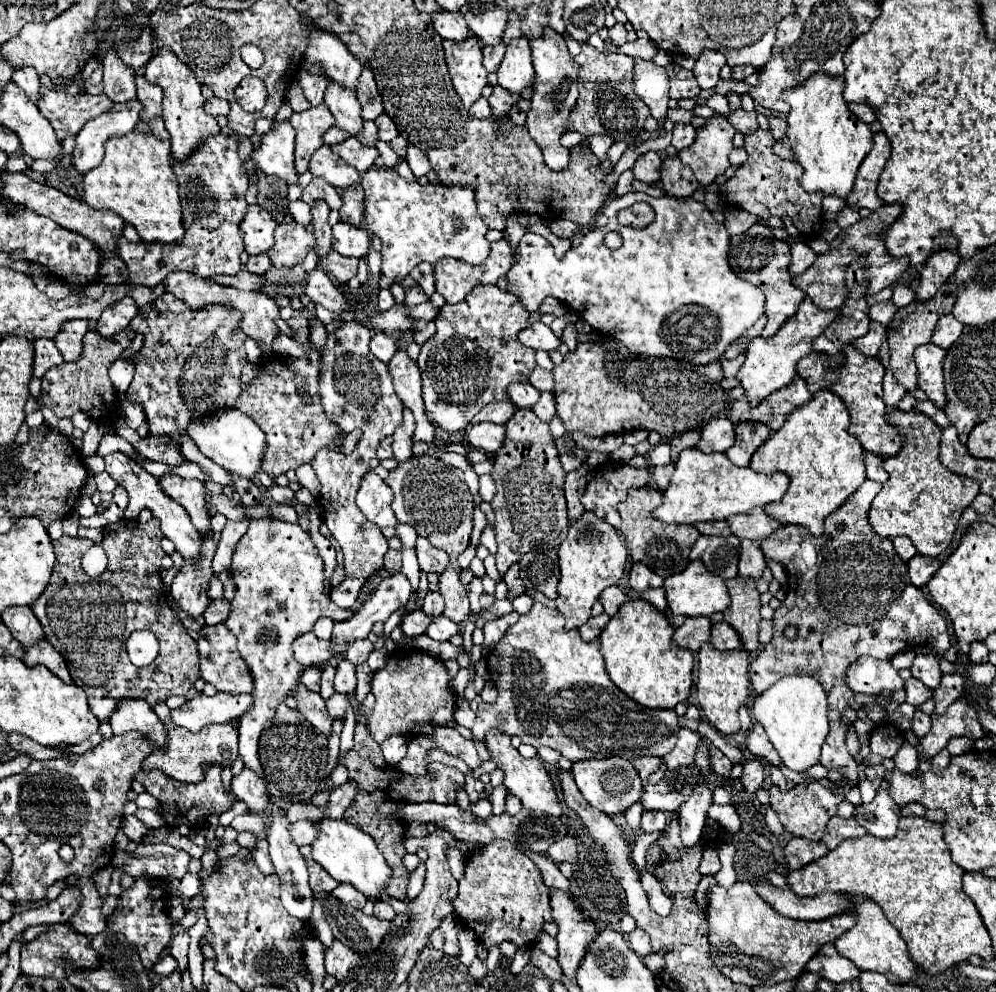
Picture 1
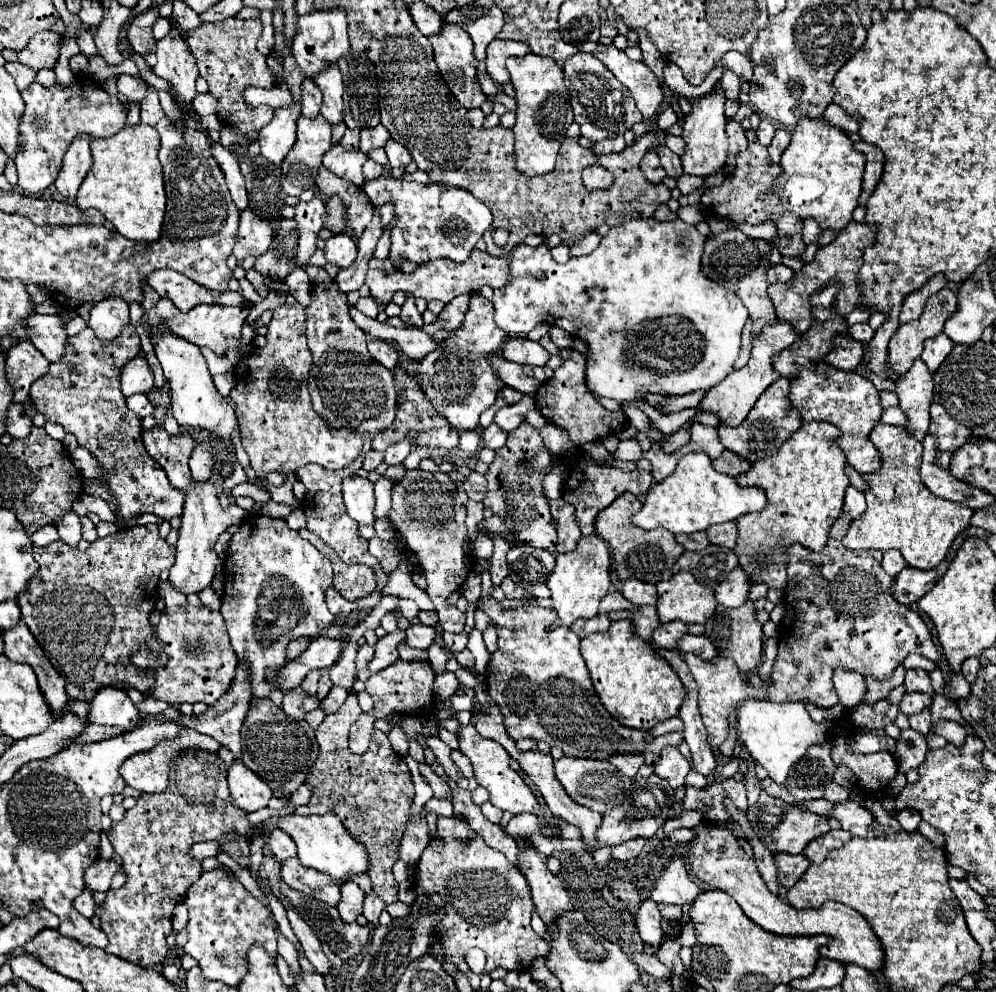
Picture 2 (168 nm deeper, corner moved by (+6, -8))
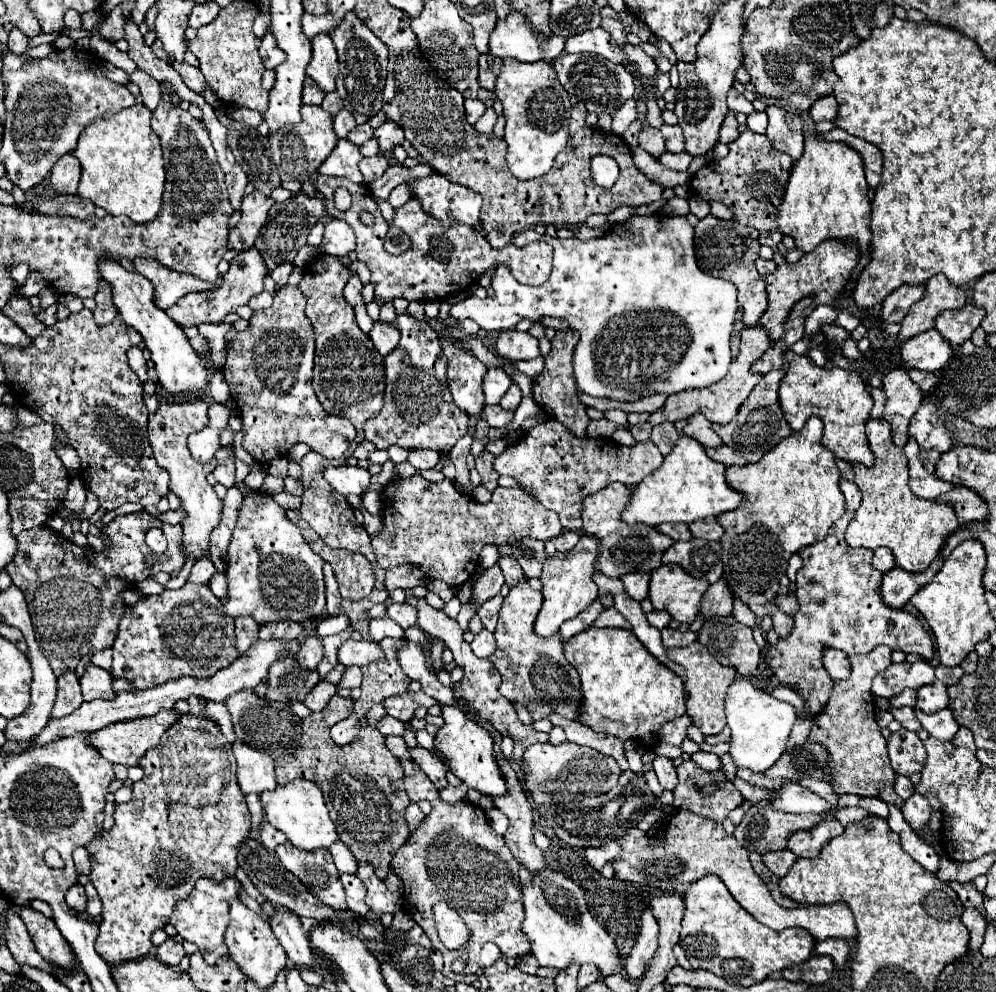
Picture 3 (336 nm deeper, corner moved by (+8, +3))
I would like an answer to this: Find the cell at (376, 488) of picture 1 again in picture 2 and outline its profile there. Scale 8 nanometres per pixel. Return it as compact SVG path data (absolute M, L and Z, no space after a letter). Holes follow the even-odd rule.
M359 475L347 477L343 481L343 501L351 519L359 525L373 525L375 523L375 495L373 483Z

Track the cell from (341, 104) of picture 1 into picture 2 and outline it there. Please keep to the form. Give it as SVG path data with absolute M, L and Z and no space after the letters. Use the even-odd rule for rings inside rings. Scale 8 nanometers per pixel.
M329 67L327 71L313 77L313 81L323 91L323 105L321 115L331 123L343 121L343 79L337 67Z

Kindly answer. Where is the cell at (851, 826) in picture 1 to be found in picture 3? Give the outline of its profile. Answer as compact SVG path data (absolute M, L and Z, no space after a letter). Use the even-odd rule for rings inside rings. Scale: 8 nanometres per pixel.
M825 816L817 826L813 826L811 830L801 830L795 832L789 842L787 842L787 850L791 850L795 856L799 858L815 858L821 848L835 836L843 834L843 826L837 818L833 816Z

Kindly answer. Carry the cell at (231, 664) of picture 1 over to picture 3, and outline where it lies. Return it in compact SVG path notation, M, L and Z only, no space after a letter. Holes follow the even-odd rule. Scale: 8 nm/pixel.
M187 582L179 590L165 590L159 596L145 596L139 602L127 606L125 616L119 620L119 634L113 644L113 664L111 676L125 678L135 688L153 688L167 680L175 680L181 676L193 678L209 678L217 670L229 666L239 656L235 646L235 626L233 618L221 612L221 600L209 590L205 584Z

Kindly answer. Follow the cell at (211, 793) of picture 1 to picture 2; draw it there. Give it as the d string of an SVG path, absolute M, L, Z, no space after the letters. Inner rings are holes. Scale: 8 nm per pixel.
M189 749L185 755L177 757L173 761L173 775L171 775L171 789L165 793L141 793L137 799L137 805L127 811L125 819L121 823L113 823L109 841L117 855L123 859L123 869L127 875L127 881L121 889L107 891L105 899L105 913L101 915L101 929L109 937L109 945L105 947L105 953L117 955L125 961L137 963L141 967L153 967L157 963L163 963L167 955L167 935L171 933L171 913L173 907L181 901L185 891L195 883L201 875L201 863L187 857L189 847L197 841L205 839L219 839L223 841L221 849L229 853L239 865L247 867L249 863L249 841L243 839L243 835L249 833L251 823L247 821L247 813L243 809L233 807L229 789L227 789L227 769L223 761L203 749ZM227 831L241 833L241 841L225 841Z

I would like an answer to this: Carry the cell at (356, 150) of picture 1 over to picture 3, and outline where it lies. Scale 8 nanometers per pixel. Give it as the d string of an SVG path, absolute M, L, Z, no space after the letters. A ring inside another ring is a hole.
M339 140L335 150L329 154L329 158L321 164L317 172L325 176L343 176L343 178L349 178L351 182L369 186L369 182L365 182L365 178L359 172L361 158L363 156L359 154L359 148L353 142Z

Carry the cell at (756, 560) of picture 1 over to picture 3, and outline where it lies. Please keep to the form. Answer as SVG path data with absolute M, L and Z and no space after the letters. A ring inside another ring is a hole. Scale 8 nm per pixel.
M723 580L711 584L701 600L701 620L707 622L713 616L729 616L733 610L733 596Z

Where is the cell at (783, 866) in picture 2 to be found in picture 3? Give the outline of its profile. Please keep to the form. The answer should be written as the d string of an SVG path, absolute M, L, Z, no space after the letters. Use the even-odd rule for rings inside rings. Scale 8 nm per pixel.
M779 850L779 852L767 852L767 854L763 854L765 866L775 876L779 876L779 878L783 878L789 872L789 868L793 866L795 860L797 860L797 856L793 852L789 852L789 850Z

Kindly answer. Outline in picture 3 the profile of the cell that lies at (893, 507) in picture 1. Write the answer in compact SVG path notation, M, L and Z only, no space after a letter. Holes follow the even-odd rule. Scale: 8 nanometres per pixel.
M869 418L865 422L865 434L875 456L875 464L871 468L853 464L855 484L861 490L863 500L845 532L845 540L853 548L885 546L893 552L895 564L899 568L907 572L925 572L943 548L949 534L957 530L957 516L947 504L933 504L929 500L921 500L909 490L907 456L903 448L891 442L891 430L885 420Z

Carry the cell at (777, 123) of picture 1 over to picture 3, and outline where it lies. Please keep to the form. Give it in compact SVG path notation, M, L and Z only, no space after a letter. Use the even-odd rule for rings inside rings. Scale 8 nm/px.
M751 112L747 116L747 128L757 134L765 134L767 128L767 114L765 112Z

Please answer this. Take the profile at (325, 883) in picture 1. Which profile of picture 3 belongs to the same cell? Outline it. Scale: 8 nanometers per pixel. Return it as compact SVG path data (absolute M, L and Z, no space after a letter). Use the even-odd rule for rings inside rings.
M285 842L275 848L281 864L297 876L313 896L325 906L333 910L347 910L345 890L339 880L339 872L331 860L331 852L327 848L319 848L317 852L305 852Z

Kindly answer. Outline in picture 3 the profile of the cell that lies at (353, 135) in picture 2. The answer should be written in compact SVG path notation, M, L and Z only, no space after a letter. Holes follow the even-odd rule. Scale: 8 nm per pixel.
M345 108L339 110L339 114L333 120L335 120L335 134L339 138L345 138L357 126L355 120L353 120L353 114L349 110L345 110Z

